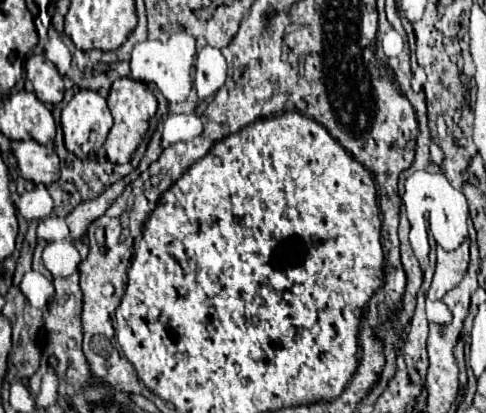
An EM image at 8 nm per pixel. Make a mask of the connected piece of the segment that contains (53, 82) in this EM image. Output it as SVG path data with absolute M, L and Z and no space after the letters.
M30 56L26 62L26 78L34 86L34 94L44 104L58 104L64 96L64 82L56 66L44 56Z

